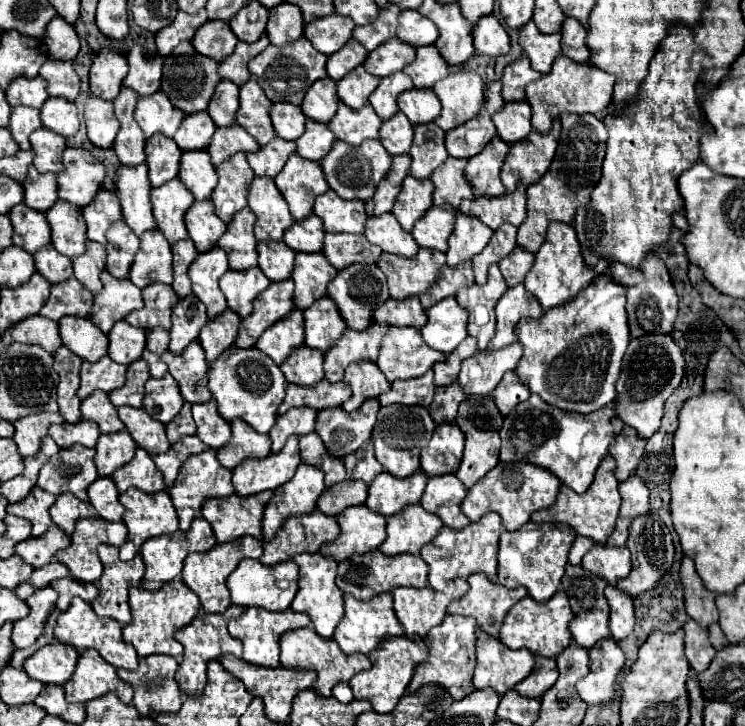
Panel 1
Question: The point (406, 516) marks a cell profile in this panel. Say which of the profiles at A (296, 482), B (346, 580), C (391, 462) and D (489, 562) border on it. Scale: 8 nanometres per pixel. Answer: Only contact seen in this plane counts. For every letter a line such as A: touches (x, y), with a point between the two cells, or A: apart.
A: apart
B: touches (396, 554)
C: apart
D: touches (431, 539)

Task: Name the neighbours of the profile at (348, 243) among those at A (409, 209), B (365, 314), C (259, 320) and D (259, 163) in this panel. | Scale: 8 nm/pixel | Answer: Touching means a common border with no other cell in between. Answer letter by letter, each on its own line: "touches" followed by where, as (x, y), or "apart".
A: apart
B: touches (357, 262)
C: apart
D: apart

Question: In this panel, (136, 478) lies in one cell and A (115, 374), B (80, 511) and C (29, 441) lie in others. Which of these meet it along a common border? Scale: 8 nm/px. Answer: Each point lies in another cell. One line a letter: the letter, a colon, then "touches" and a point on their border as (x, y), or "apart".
A: apart
B: apart
C: apart

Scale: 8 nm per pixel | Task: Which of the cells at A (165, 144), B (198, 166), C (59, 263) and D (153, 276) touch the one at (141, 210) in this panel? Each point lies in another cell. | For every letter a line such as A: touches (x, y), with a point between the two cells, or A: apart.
A: touches (147, 174)
B: apart
C: apart
D: touches (147, 230)

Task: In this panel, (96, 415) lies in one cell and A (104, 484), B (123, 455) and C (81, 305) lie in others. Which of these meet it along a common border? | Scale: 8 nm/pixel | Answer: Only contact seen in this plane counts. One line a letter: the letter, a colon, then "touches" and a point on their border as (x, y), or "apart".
A: apart
B: touches (112, 432)
C: apart

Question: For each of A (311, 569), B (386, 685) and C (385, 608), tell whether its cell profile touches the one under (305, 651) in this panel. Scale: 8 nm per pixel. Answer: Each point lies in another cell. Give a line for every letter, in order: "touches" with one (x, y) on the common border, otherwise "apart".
A: touches (318, 633)
B: touches (363, 670)
C: touches (346, 652)

